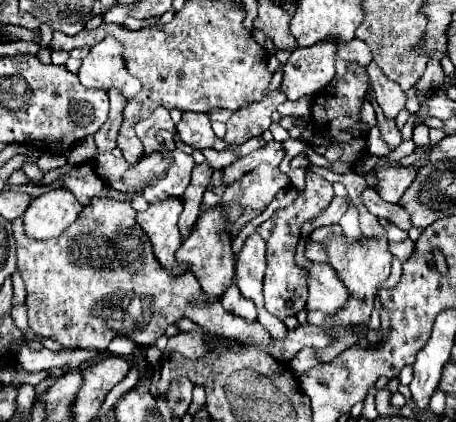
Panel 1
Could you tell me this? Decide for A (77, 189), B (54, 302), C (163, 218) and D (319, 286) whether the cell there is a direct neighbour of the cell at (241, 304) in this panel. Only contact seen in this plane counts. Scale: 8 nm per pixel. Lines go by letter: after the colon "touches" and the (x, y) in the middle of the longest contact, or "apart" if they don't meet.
A: apart
B: touches (235, 315)
C: apart
D: apart

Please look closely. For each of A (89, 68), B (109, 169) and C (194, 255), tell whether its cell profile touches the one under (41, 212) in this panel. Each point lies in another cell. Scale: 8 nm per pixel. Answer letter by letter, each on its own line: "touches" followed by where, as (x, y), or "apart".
A: apart
B: apart
C: apart

